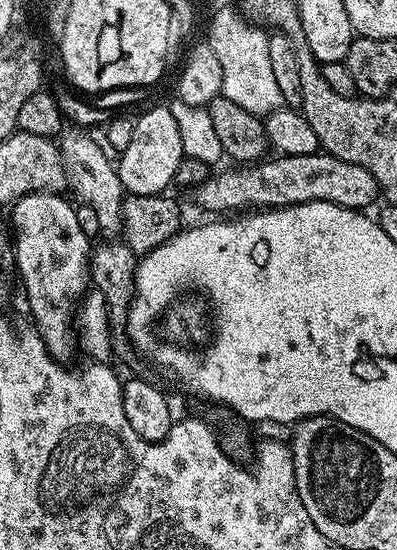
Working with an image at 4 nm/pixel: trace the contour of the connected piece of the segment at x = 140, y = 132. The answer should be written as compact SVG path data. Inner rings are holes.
M169 107L150 108L142 117L134 120L132 142L128 150L117 157L116 167L124 188L131 196L157 196L165 193L166 187L174 184L176 166L184 159L180 129Z

